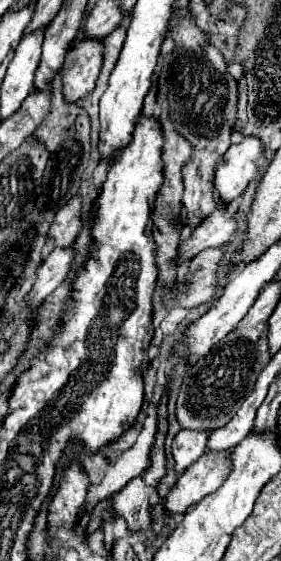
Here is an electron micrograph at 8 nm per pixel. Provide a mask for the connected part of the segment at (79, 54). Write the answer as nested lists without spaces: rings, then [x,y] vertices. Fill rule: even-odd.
[[[82,39],[68,53],[64,63],[64,95],[68,101],[78,101],[94,89],[104,61],[104,43]]]

